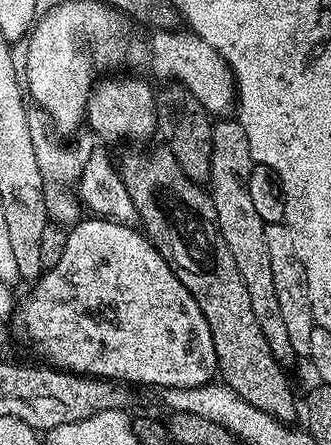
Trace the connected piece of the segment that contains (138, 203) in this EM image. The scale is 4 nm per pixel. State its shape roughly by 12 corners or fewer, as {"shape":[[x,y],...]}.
{"shape":[[165,146],[126,152],[141,231],[196,298],[217,371],[293,425],[294,401],[209,191]]}

